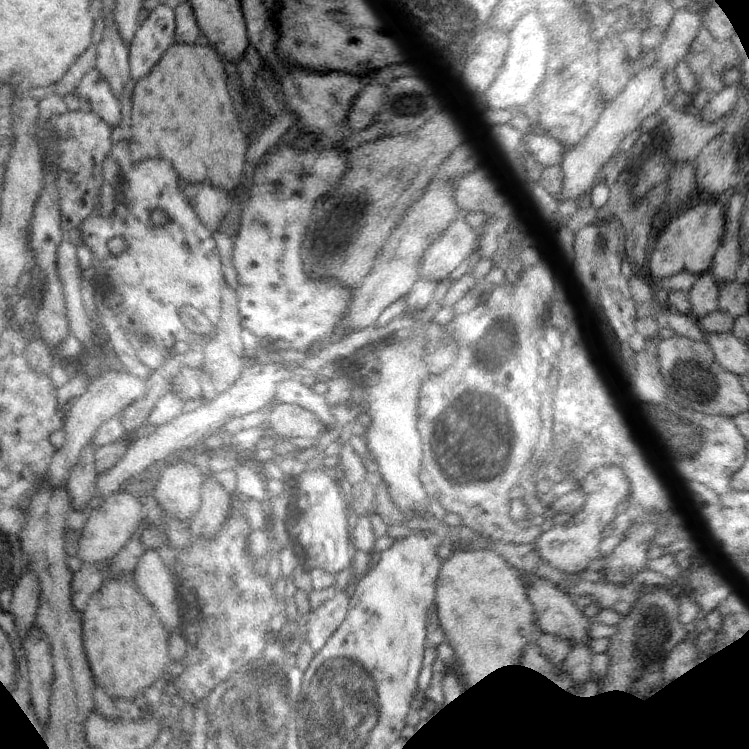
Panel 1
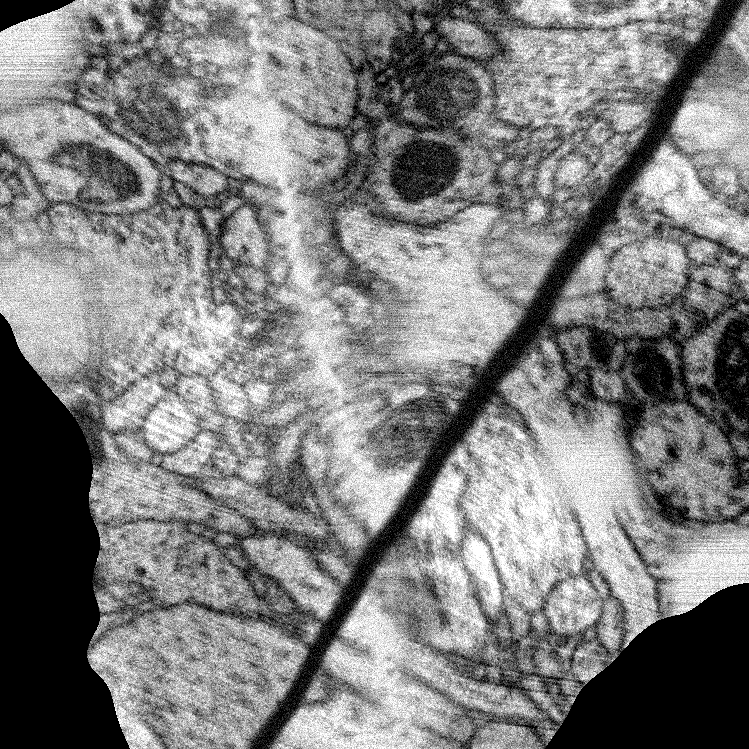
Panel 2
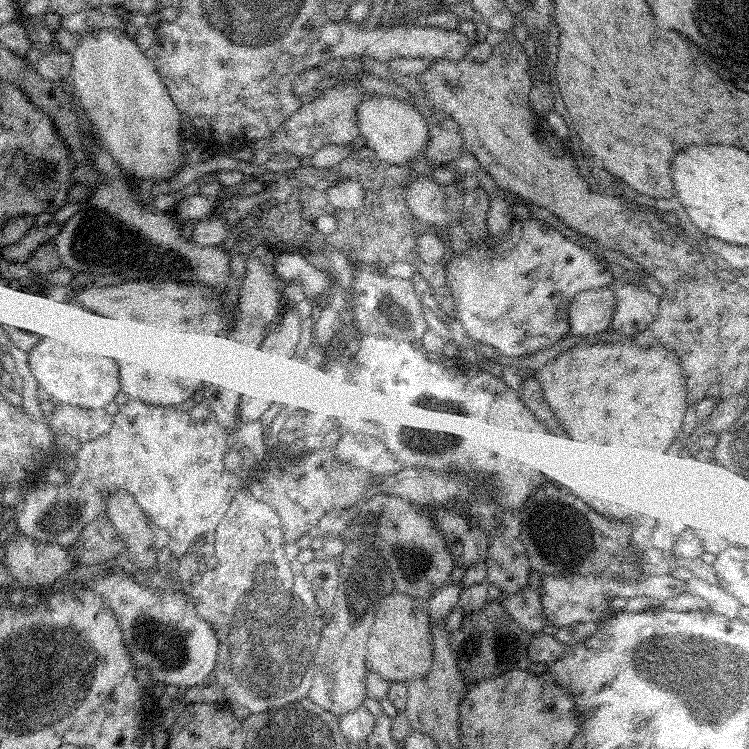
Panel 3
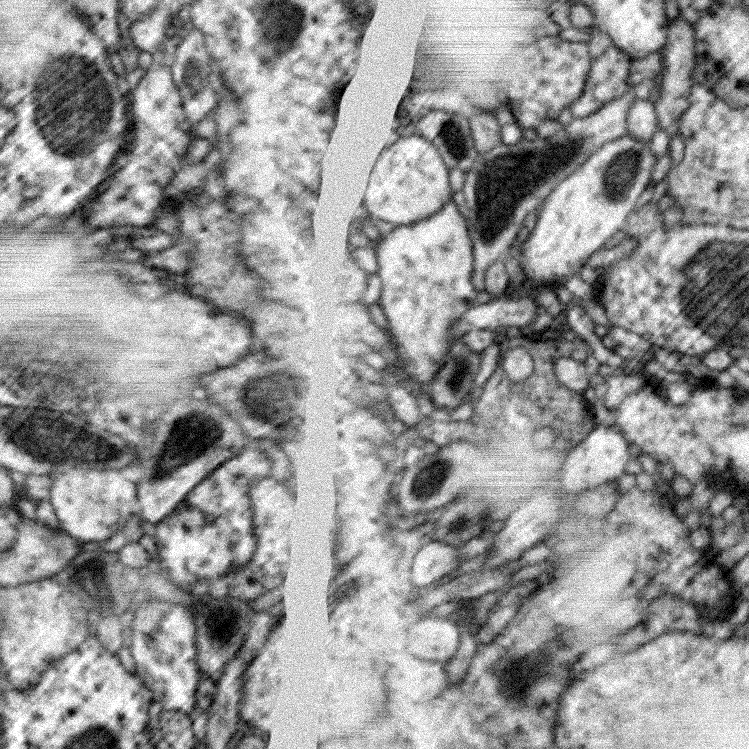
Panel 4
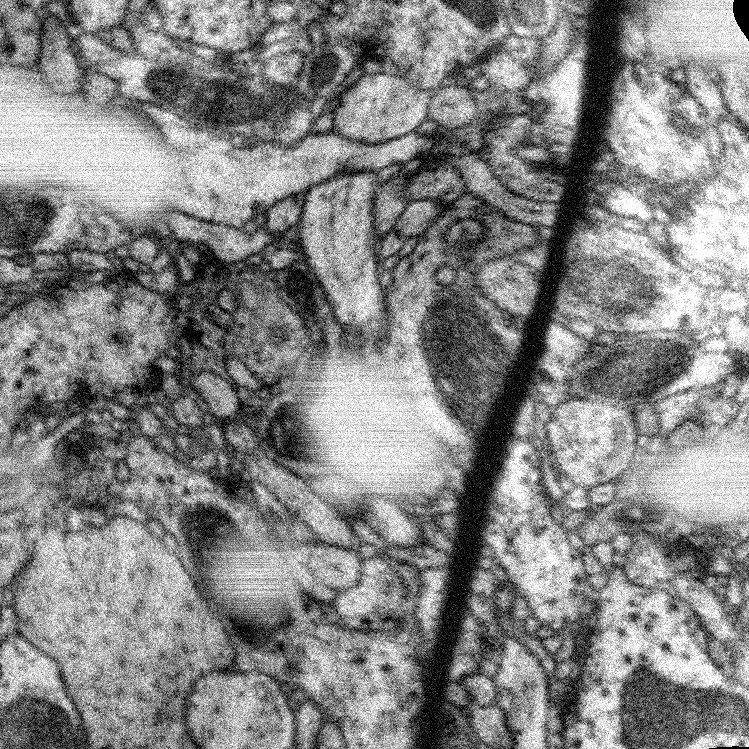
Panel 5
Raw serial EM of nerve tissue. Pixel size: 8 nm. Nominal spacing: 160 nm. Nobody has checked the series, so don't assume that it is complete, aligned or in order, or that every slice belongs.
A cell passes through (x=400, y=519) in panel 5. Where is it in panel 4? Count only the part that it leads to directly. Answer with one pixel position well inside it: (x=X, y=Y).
(x=433, y=560)

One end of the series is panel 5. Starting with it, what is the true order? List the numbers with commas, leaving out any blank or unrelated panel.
5, 4, 3, 2, 1

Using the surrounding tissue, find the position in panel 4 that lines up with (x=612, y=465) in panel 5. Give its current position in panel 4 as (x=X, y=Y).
(x=74, y=526)

